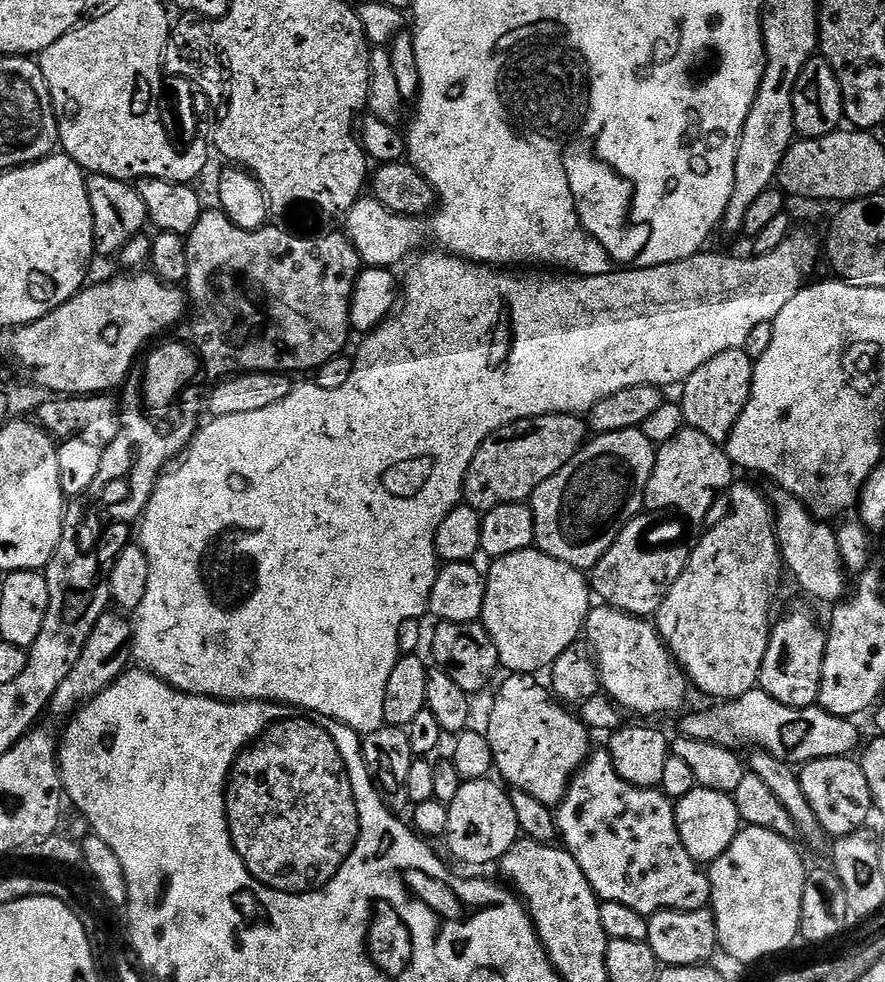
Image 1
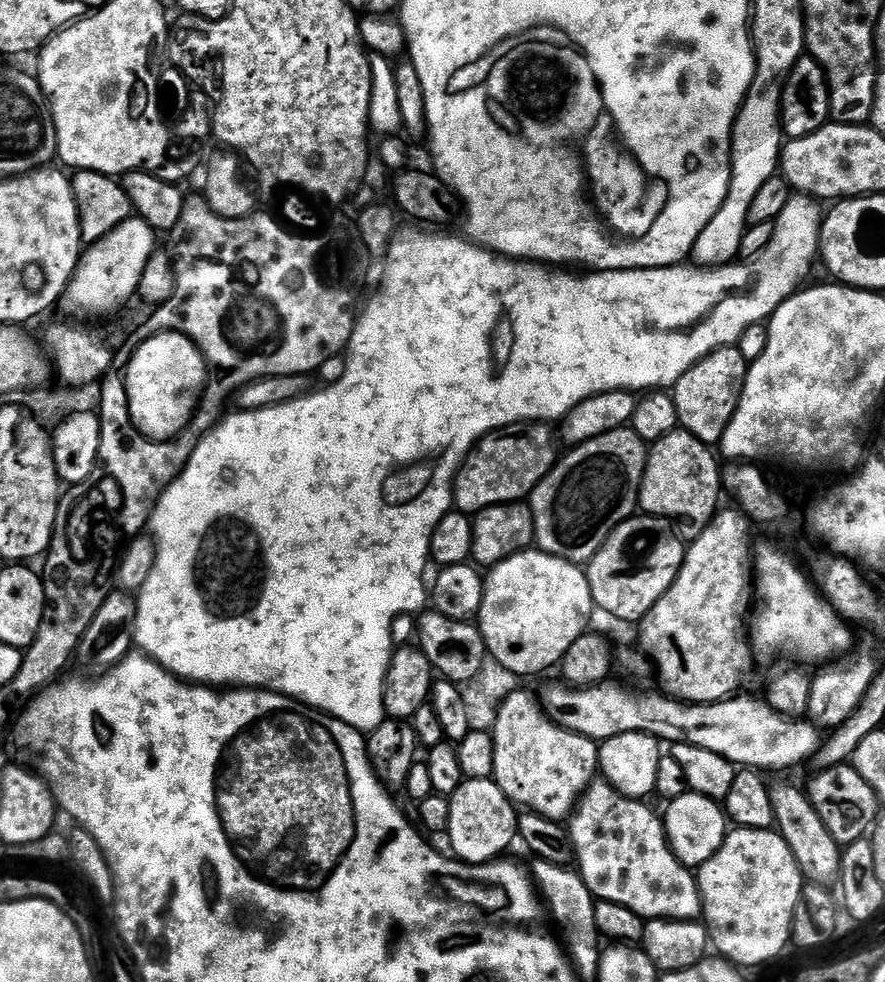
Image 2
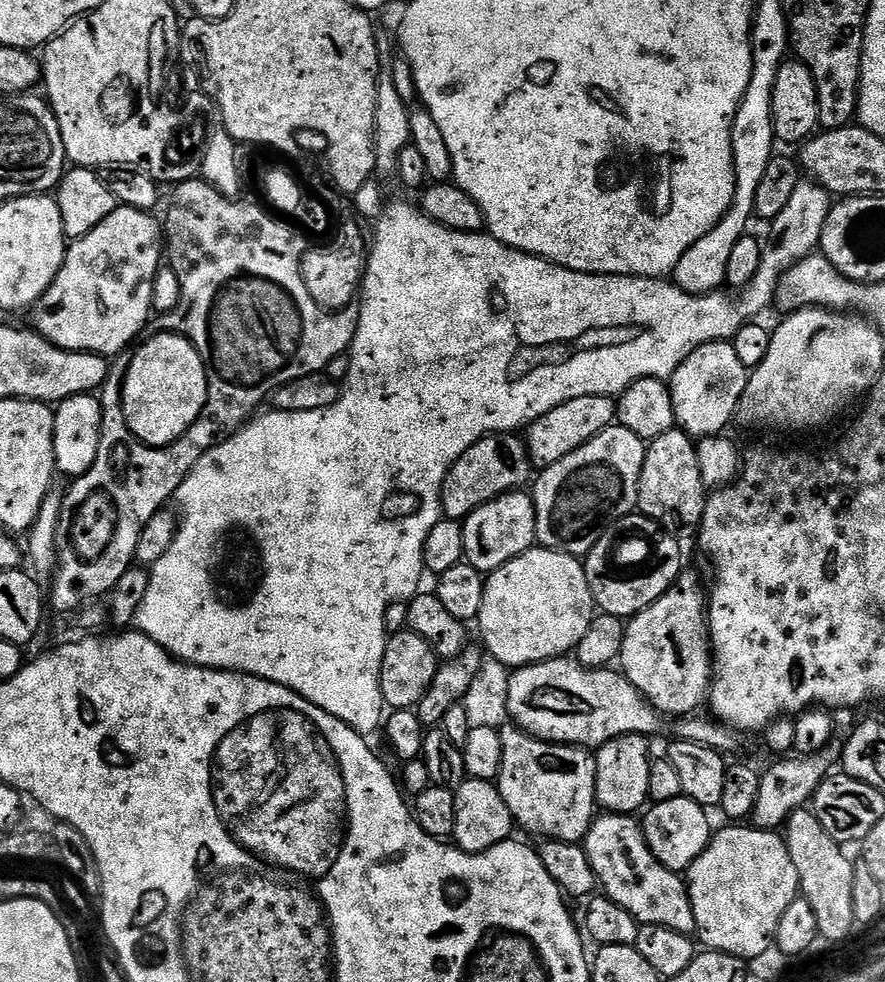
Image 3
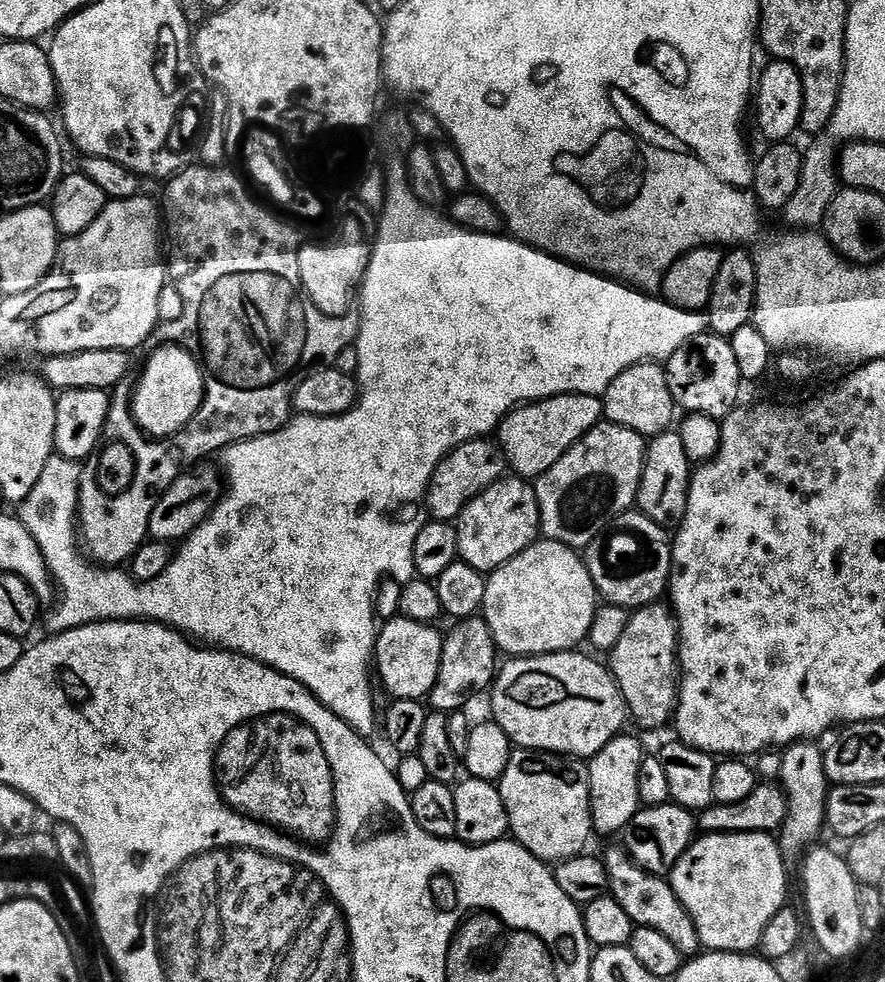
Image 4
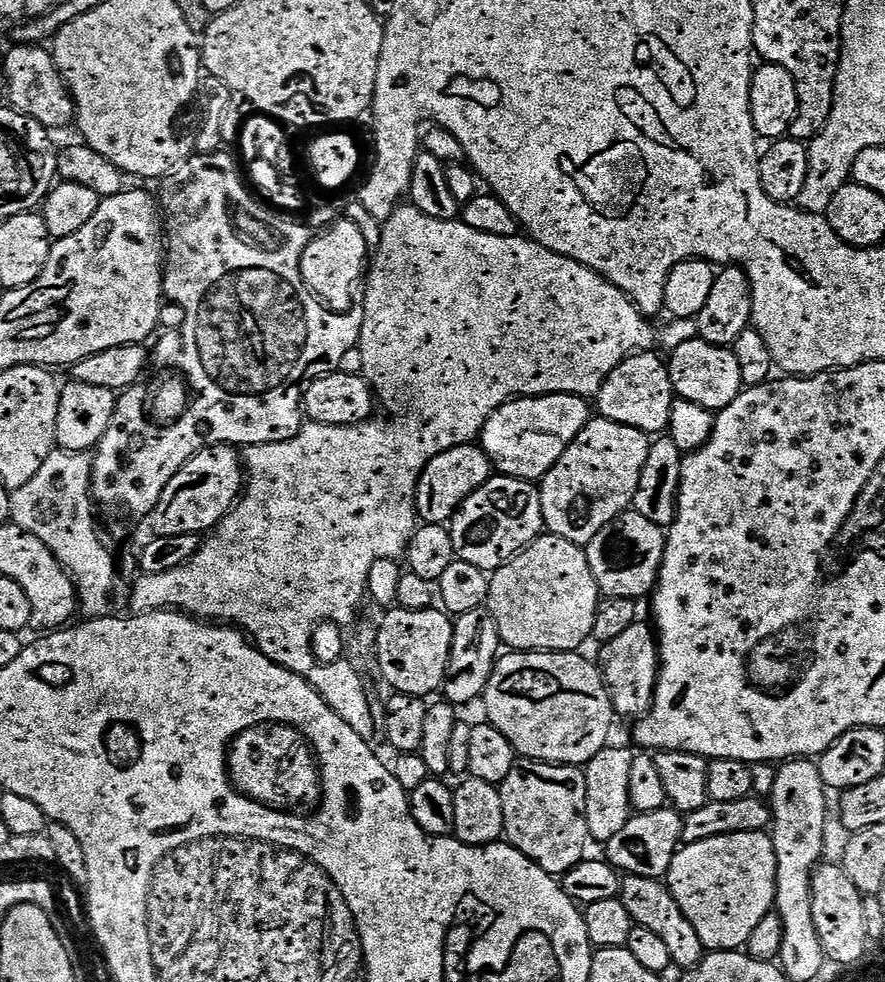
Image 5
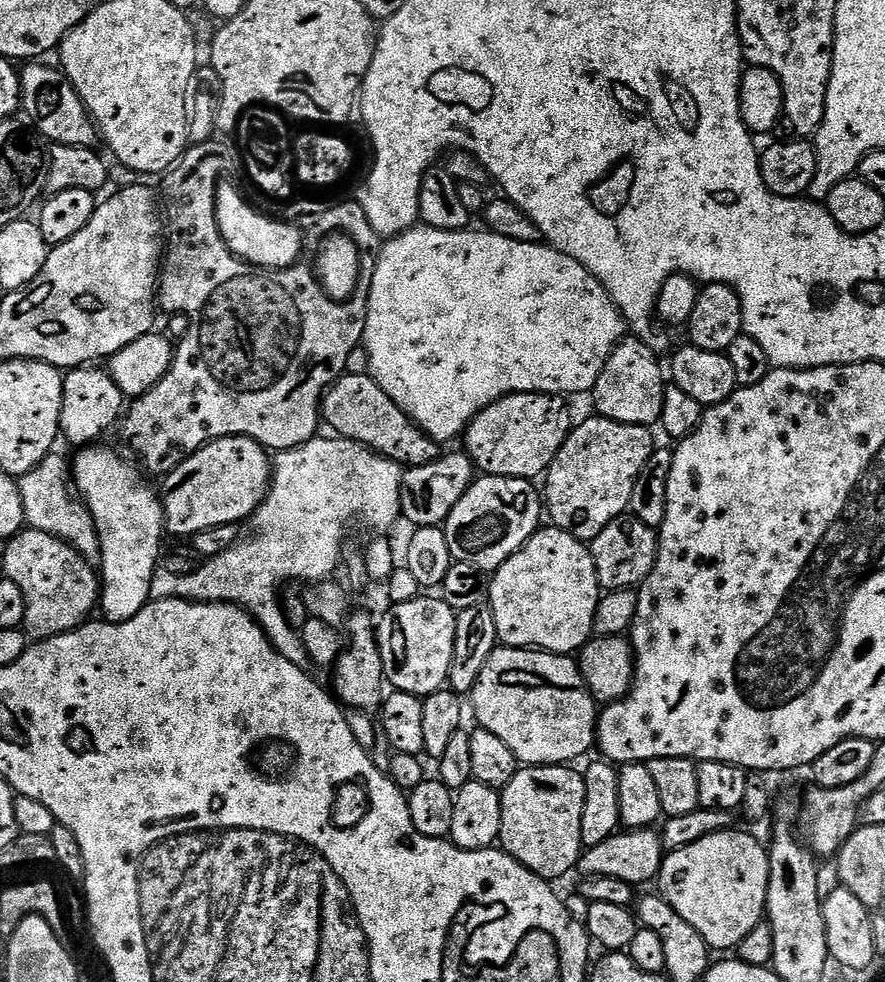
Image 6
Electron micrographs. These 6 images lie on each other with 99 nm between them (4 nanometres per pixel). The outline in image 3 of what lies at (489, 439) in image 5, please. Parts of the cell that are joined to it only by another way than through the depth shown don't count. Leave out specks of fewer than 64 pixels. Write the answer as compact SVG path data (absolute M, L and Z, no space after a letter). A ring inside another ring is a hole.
M587 396L562 402L562 406L554 406L550 414L542 414L542 418L535 420L526 429L526 443L531 463L540 470L554 466L554 462L578 450L578 446L590 442L590 438L594 438L602 430L613 427L617 423L616 406L617 401L613 397Z

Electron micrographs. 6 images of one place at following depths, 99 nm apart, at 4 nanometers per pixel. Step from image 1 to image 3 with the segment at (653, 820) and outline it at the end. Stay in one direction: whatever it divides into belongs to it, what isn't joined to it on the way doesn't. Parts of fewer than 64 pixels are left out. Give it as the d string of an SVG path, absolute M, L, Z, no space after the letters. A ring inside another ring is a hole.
M619 812L597 815L582 846L590 858L590 866L594 866L596 882L603 895L618 902L618 906L622 906L622 910L629 912L638 923L666 926L687 936L696 932L687 883L681 873L672 872L654 858L646 842L643 823L635 815Z

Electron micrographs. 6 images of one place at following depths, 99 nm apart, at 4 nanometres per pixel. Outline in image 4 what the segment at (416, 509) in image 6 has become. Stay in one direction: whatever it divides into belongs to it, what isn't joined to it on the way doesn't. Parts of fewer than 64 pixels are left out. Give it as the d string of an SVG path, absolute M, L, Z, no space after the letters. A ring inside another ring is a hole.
M492 438L471 440L458 446L434 470L434 478L430 478L430 486L426 497L426 512L431 519L455 521L464 513L464 508L476 496L481 496L491 484L496 484L505 475L500 464L508 468L508 459L500 460L503 448Z

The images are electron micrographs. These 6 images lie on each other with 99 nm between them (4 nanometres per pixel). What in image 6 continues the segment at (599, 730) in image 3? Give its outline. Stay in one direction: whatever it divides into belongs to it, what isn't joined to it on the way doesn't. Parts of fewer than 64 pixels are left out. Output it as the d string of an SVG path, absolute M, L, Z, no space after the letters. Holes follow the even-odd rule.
M497 646L486 658L485 665L478 674L470 693L470 701L477 714L479 727L502 738L502 742L514 750L521 765L564 766L576 762L572 760L578 759L588 747L591 749L595 745L598 701L586 686L579 663L571 655Z

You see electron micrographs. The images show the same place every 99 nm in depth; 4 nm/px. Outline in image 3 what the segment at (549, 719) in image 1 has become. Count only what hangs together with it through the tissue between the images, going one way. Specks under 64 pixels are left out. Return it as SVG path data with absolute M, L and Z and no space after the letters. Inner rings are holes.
M517 726L505 727L500 737L502 770L498 787L513 821L532 836L580 844L598 815L595 755L584 746L539 740Z

